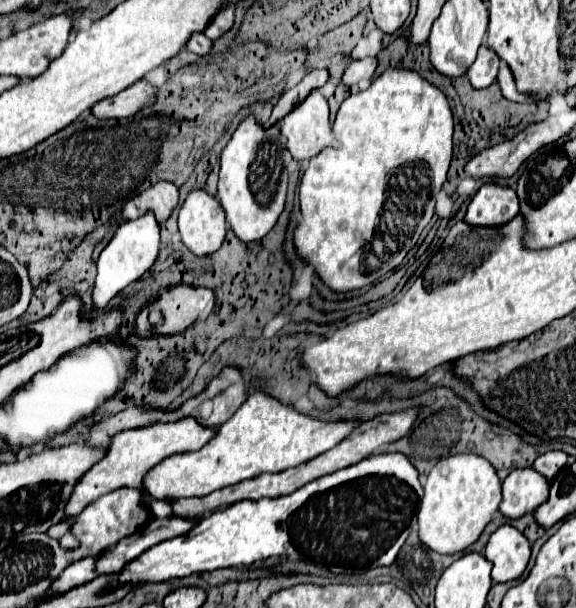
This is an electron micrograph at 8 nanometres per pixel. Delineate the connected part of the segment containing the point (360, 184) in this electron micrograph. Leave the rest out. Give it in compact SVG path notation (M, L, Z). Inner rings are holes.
M387 68L371 82L367 90L351 94L341 104L333 122L333 134L335 146L327 146L317 156L313 156L301 178L299 204L303 222L299 222L295 228L295 248L305 262L315 266L317 274L327 286L337 292L347 292L353 288L371 286L391 274L415 246L423 228L429 224L435 202L427 206L427 214L419 218L415 234L411 234L411 238L407 238L407 242L403 242L395 254L387 254L387 258L371 258L371 254L367 254L367 250L371 250L371 238L375 238L375 222L379 222L379 206L383 206L383 190L387 190L387 174L391 174L395 166L403 166L403 162L427 162L427 170L431 170L431 194L441 190L453 154L453 112L447 96L417 70Z

